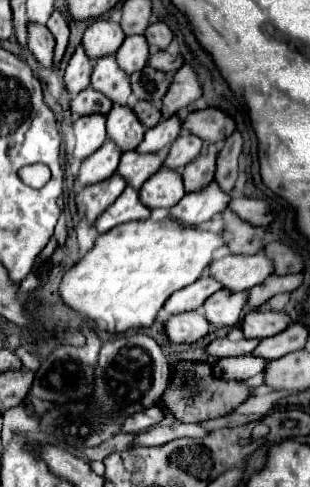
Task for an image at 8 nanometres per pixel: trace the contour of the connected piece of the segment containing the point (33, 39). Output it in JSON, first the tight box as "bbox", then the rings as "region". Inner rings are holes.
{"bbox":[27,22,53,68],"region":[[[27,22],[27,34],[27,48],[45,68],[49,68],[53,64],[53,36],[49,36],[49,30],[37,22]]]}

